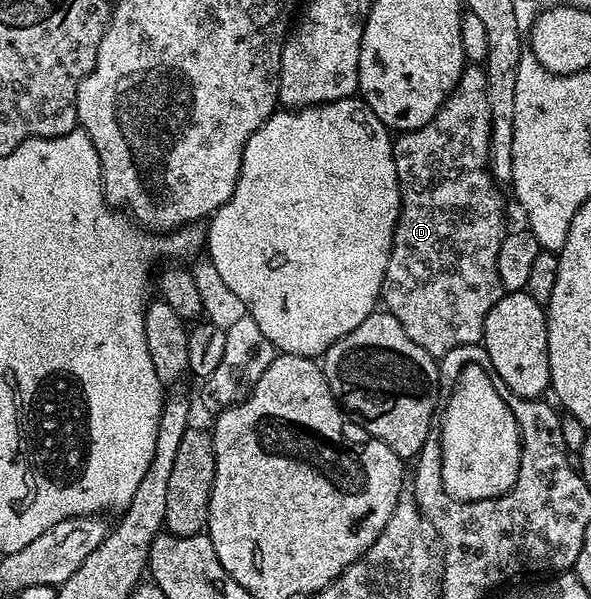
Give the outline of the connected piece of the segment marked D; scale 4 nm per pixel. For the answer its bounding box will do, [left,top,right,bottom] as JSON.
[381,65,507,357]

